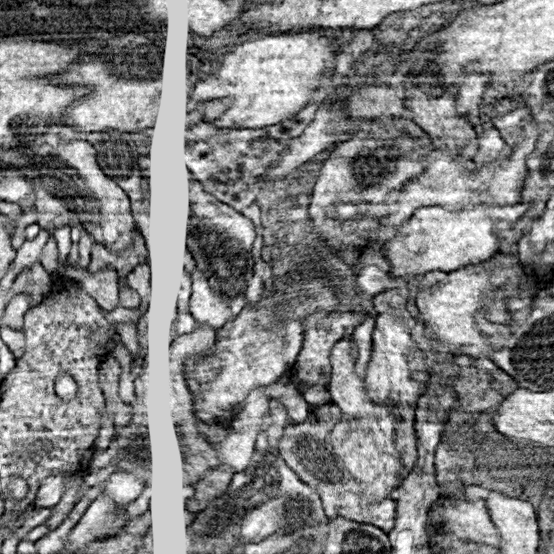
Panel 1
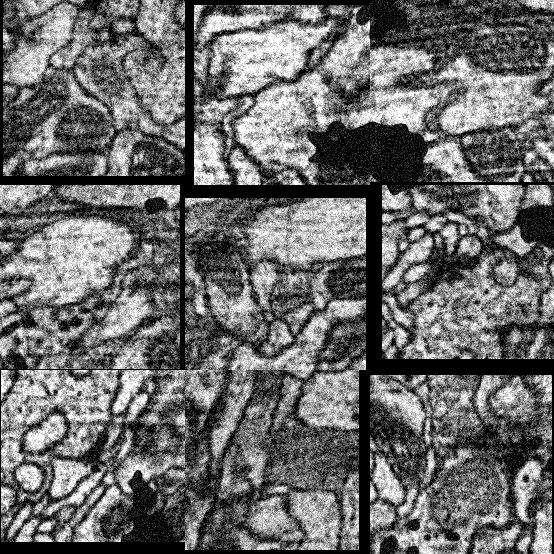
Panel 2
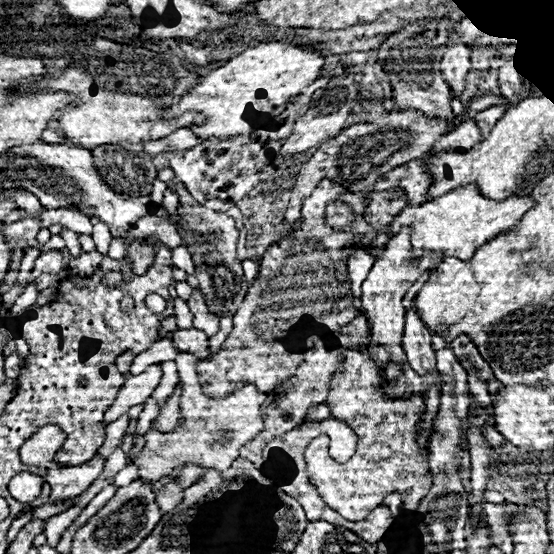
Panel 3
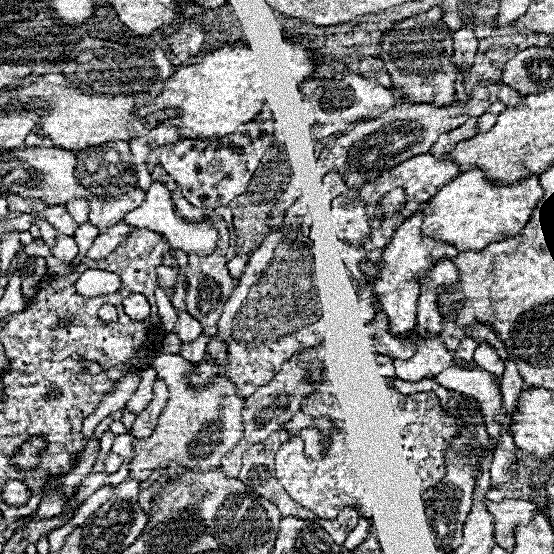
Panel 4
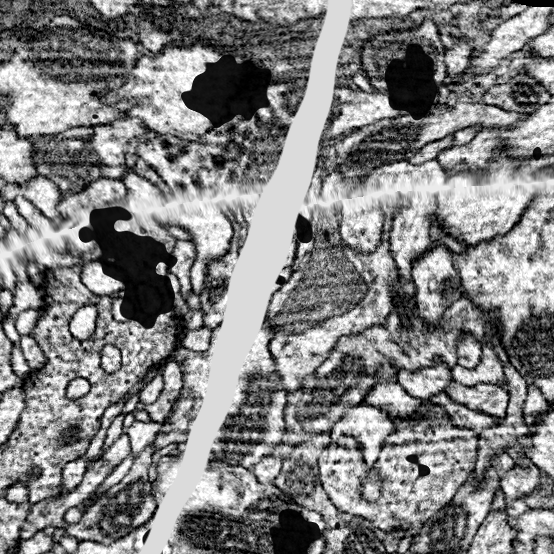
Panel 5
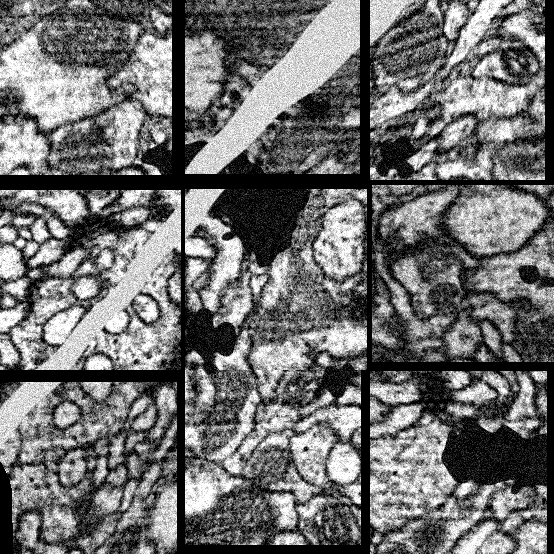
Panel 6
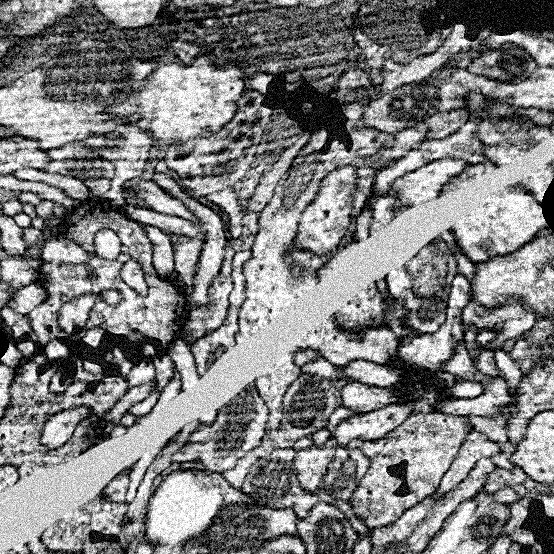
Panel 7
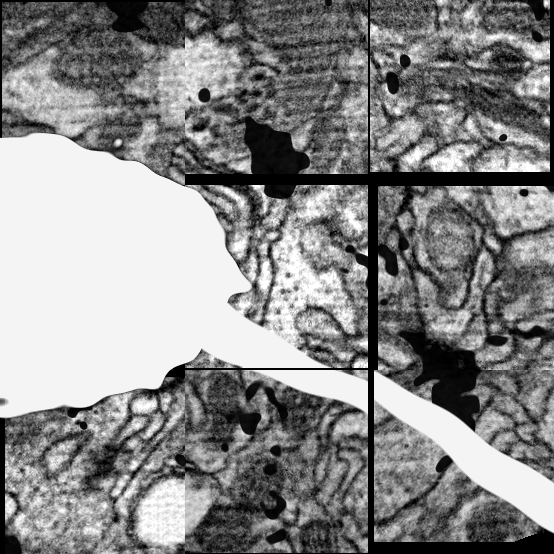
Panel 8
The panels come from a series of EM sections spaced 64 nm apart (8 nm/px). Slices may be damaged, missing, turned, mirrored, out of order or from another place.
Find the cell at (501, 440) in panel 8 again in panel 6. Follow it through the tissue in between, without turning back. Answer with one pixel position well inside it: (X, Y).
(409, 553)

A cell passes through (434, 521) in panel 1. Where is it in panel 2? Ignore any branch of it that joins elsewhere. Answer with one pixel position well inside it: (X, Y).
(267, 516)

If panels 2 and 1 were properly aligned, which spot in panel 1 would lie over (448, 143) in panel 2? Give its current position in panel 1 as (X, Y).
(73, 138)

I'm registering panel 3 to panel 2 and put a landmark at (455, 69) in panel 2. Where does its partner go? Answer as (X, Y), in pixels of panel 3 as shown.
(82, 81)

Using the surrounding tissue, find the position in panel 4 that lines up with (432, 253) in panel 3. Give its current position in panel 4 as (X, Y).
(440, 250)

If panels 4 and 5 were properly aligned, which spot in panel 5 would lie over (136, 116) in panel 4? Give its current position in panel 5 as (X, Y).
(110, 104)

